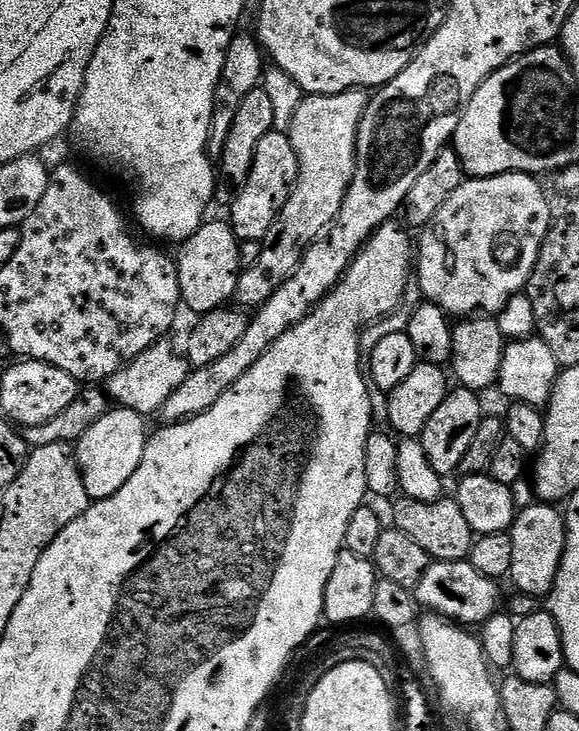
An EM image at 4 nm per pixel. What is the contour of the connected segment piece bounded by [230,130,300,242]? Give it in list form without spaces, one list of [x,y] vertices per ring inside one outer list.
[[[267,132],[258,142],[258,150],[254,150],[254,162],[252,168],[243,177],[244,185],[232,204],[232,216],[230,223],[236,239],[263,241],[264,236],[270,230],[270,226],[276,221],[276,216],[287,202],[292,192],[292,185],[296,183],[298,174],[298,158],[294,154],[294,146],[290,142],[287,132]]]

